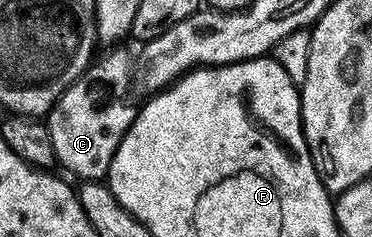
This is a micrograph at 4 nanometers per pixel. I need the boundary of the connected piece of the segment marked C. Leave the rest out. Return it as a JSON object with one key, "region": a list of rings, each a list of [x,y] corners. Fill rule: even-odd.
{"region":[[[125,46],[108,49],[105,60],[98,59],[62,92],[47,114],[47,127],[51,146],[55,146],[57,164],[74,172],[85,182],[101,182],[108,177],[119,142],[125,131],[133,125],[134,109],[129,109],[117,96],[129,92],[129,79],[133,76],[133,56]]]}

